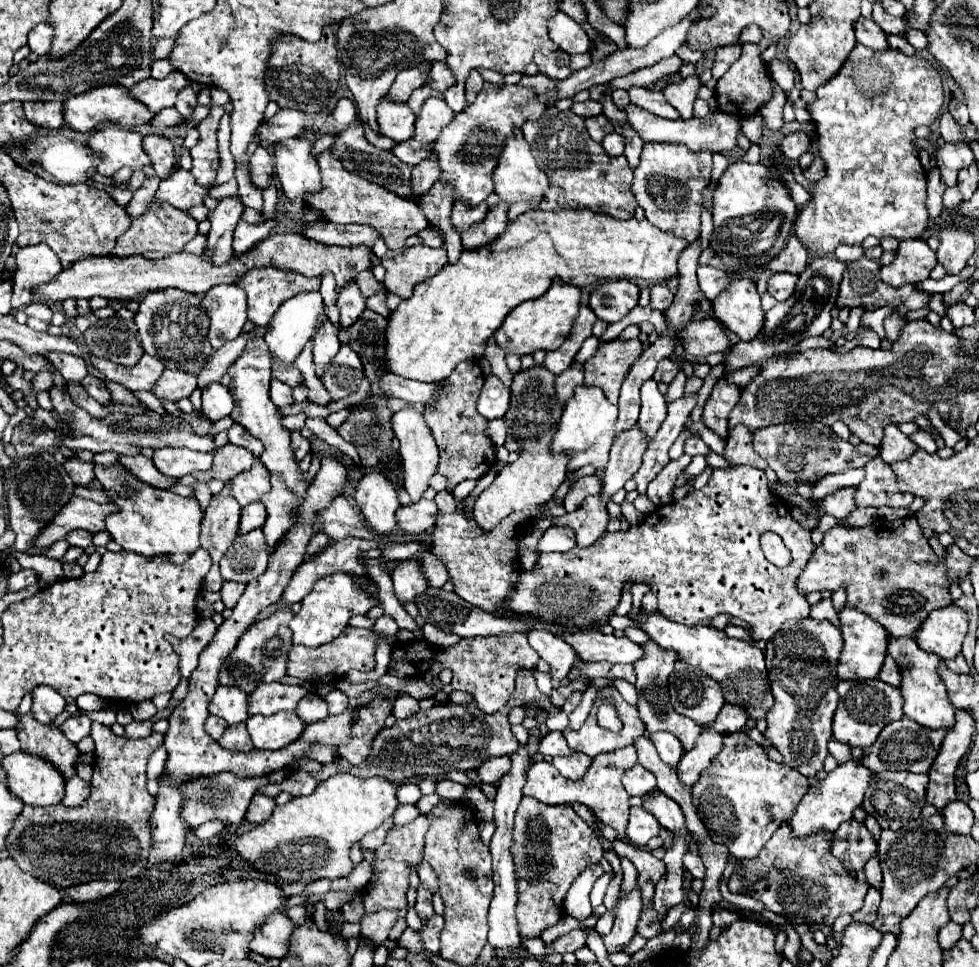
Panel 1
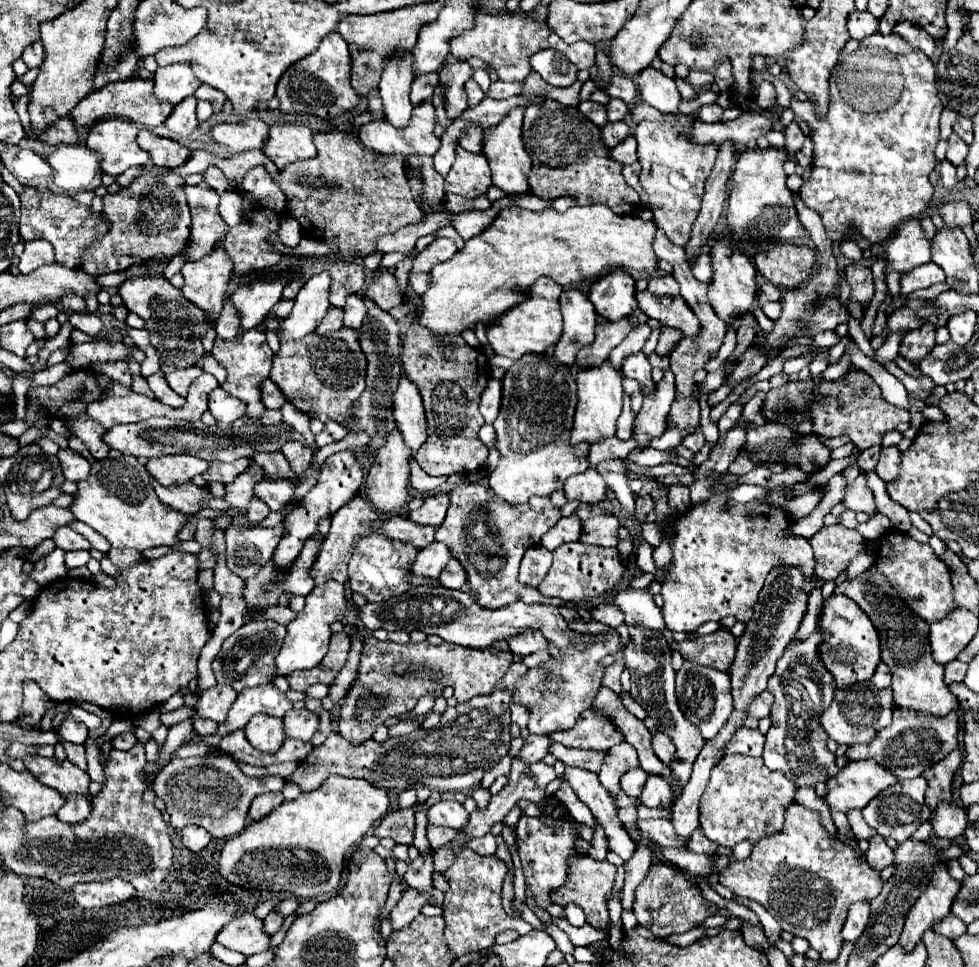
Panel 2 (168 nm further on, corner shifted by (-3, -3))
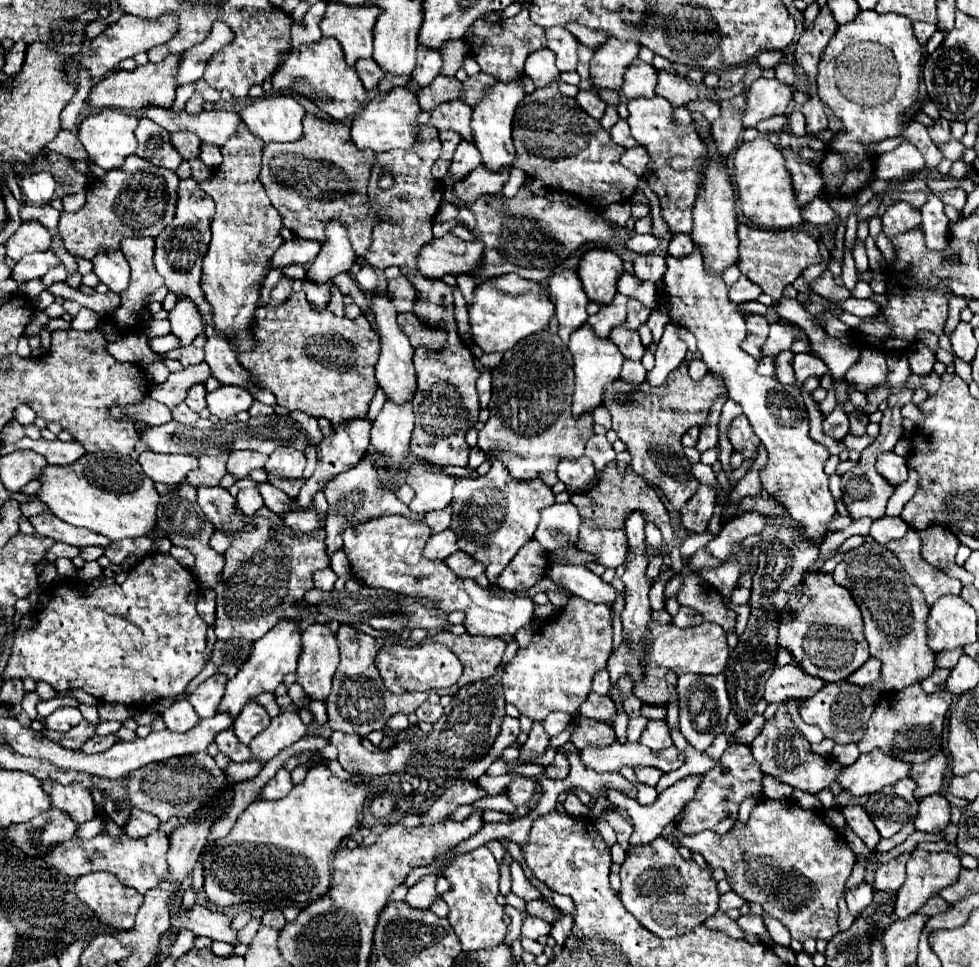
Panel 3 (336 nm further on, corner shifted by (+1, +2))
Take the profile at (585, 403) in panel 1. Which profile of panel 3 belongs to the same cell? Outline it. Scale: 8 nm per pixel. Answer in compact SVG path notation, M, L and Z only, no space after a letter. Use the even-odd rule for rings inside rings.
M583 324L575 334L571 334L569 350L573 354L573 370L575 370L575 394L573 394L573 418L577 420L585 412L593 412L597 406L603 404L603 396L609 384L619 380L623 356L619 354L619 348L609 342L607 338L595 338L591 328Z

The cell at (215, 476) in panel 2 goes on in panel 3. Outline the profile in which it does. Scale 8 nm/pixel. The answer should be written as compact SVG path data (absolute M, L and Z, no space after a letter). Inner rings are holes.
M219 454L219 456L199 456L199 468L191 470L191 474L187 474L189 484L193 484L195 488L205 484L205 486L219 486L219 480L227 474L225 464L227 464L229 454Z

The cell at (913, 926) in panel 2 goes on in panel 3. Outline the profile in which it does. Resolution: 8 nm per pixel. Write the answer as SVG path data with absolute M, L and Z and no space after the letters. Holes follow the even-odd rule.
M913 850L911 860L907 862L907 880L905 884L899 888L897 892L897 900L895 900L895 914L899 920L907 920L911 914L915 914L931 896L939 894L943 888L953 886L959 878L959 870L961 870L961 862L957 856L949 854L949 852L925 852L925 850Z

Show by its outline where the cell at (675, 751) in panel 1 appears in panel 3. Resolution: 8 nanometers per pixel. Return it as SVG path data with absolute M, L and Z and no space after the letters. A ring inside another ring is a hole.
M649 720L641 738L639 738L639 742L649 746L651 750L663 750L663 748L673 746L669 726L663 720Z

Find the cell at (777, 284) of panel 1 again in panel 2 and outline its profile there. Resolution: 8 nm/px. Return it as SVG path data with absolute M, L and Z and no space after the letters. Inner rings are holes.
M761 283L759 291L757 291L757 301L759 303L767 303L767 301L779 301L781 299L781 289L775 287L773 283Z

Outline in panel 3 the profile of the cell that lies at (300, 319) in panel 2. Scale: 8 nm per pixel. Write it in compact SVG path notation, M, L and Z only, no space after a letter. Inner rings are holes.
M339 222L327 224L327 240L321 246L321 252L313 260L307 270L307 280L313 284L325 284L333 276L347 272L355 262L355 254L351 250L351 242L347 238L347 230Z

